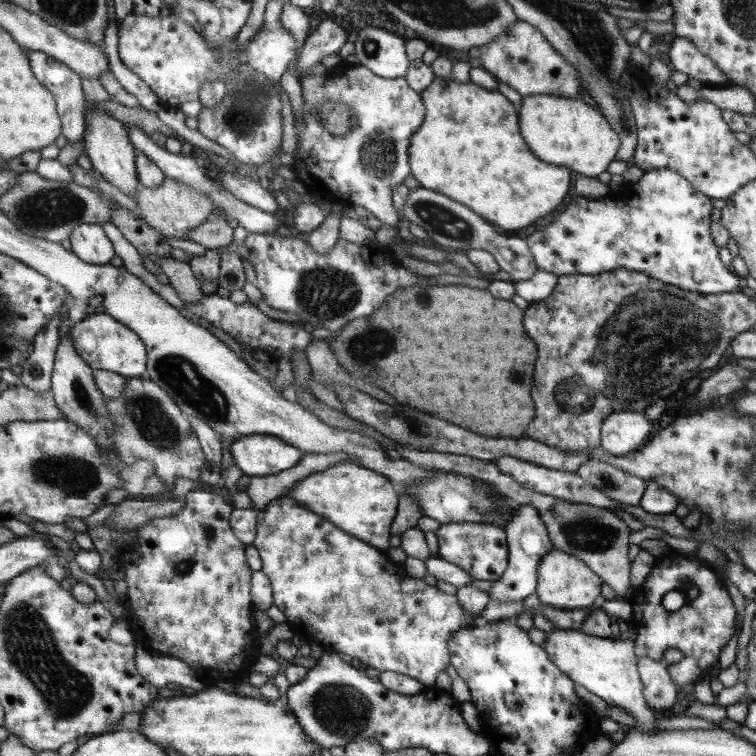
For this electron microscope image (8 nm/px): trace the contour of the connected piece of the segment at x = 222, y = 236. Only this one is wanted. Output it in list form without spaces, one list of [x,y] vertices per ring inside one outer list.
[[[214,211],[209,219],[206,219],[200,227],[188,233],[188,240],[198,242],[207,249],[218,249],[228,247],[233,242],[233,232],[226,221],[226,216],[218,211]]]

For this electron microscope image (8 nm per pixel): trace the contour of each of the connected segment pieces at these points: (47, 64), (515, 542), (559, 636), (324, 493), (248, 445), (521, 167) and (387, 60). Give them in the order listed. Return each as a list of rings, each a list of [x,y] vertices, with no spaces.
[[[24,48],[25,52],[27,52],[27,56],[29,56],[29,60],[31,61],[32,68],[34,68],[34,72],[38,72],[38,80],[40,80],[40,84],[44,84],[48,91],[53,94],[57,101],[57,113],[61,116],[63,132],[62,134],[66,137],[66,140],[70,144],[76,144],[76,142],[80,142],[84,137],[86,132],[86,124],[85,124],[85,112],[88,108],[88,103],[85,100],[85,95],[82,87],[82,78],[75,71],[72,71],[66,64],[57,62],[54,58],[51,58],[48,54],[39,51],[28,51]]]
[[[532,505],[516,507],[514,517],[508,521],[505,532],[508,537],[509,568],[488,591],[491,600],[497,602],[523,602],[537,589],[537,569],[544,555],[553,547],[544,521],[538,515],[538,509]]]
[[[554,629],[547,634],[546,642],[541,647],[549,653],[550,659],[554,660],[557,668],[576,686],[580,684],[588,692],[602,698],[609,706],[622,708],[632,716],[638,722],[636,729],[645,733],[660,731],[656,725],[658,719],[644,698],[634,640],[628,636],[626,639],[597,637],[581,630]]]
[[[348,461],[338,463],[322,472],[308,474],[292,488],[280,490],[280,494],[280,499],[282,497],[296,499],[302,507],[318,513],[343,532],[358,537],[358,540],[365,541],[382,552],[387,553],[391,548],[390,524],[393,524],[394,516],[397,516],[398,494],[390,484],[390,479],[384,478],[384,475],[374,472],[373,469]]]
[[[268,434],[240,436],[231,442],[234,465],[246,476],[270,476],[294,468],[304,452],[281,438]]]
[[[436,77],[421,93],[421,98],[426,107],[425,121],[409,146],[412,175],[421,187],[446,194],[448,198],[472,208],[498,230],[526,228],[556,210],[556,206],[566,198],[570,190],[571,170],[546,164],[530,152],[528,144],[520,136],[516,108],[508,98],[498,94],[498,90],[484,90],[480,85]]]
[[[365,27],[353,42],[361,66],[386,79],[405,79],[410,60],[406,58],[404,40],[380,27]]]

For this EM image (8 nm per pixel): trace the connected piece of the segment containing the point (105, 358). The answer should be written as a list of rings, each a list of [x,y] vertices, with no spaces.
[[[104,312],[90,313],[78,322],[73,323],[71,338],[78,355],[93,369],[115,372],[127,380],[138,378],[146,372],[148,348],[144,341],[132,329],[117,321],[113,316]]]

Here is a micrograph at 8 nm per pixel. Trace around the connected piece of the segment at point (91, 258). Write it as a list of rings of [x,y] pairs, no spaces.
[[[80,224],[69,239],[72,251],[90,264],[108,264],[114,257],[112,242],[98,224]]]

